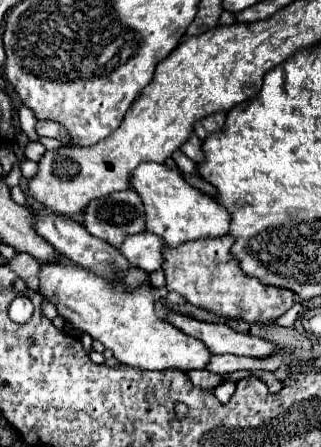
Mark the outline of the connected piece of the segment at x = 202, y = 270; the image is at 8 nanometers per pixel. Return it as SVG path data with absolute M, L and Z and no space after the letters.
M225 235L219 239L197 239L183 243L175 249L167 249L163 271L167 279L167 289L183 295L189 303L203 307L219 317L241 319L247 323L275 323L285 311L291 309L295 295L281 287L263 287L259 279L245 275L231 253L235 237Z

